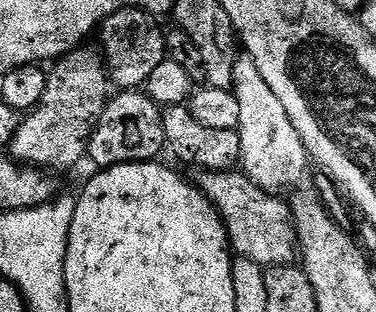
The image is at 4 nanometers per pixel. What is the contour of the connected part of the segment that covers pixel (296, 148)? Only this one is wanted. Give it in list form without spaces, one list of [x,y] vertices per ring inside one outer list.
[[[246,54],[235,59],[233,66],[233,82],[231,88],[237,98],[239,107],[238,133],[241,138],[241,171],[257,186],[272,194],[282,193],[282,188],[291,188],[307,172],[309,157],[305,142],[301,142],[301,134],[289,122],[289,114],[285,114],[285,106],[273,94],[269,82],[261,78],[261,70],[257,70],[257,62]]]

